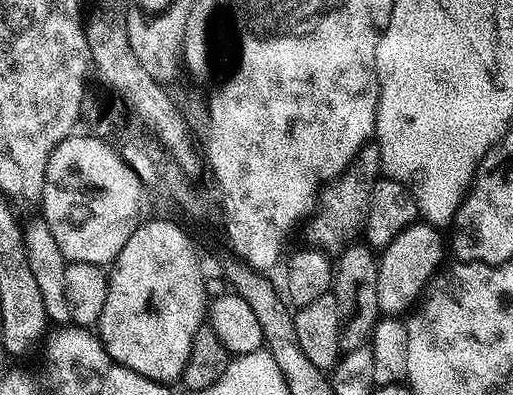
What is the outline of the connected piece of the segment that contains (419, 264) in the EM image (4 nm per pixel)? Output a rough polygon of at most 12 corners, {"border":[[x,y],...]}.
{"border":[[435,225],[405,227],[378,257],[381,314],[404,315],[441,268]]}

